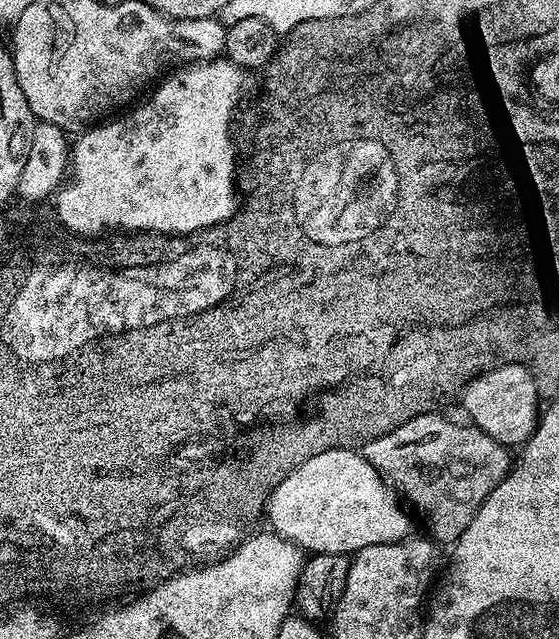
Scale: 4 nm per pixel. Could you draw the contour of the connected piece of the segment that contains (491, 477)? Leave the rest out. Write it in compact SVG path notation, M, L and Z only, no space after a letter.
M442 413L417 415L412 417L412 421L404 421L404 425L365 444L364 454L371 465L393 484L399 496L415 512L418 510L426 518L429 538L442 545L457 543L460 533L464 533L464 529L472 525L472 517L476 517L480 505L484 505L492 489L496 489L496 485L504 481L512 466L511 452L503 443L488 437L488 433L469 422L453 423L452 420L445 419Z

